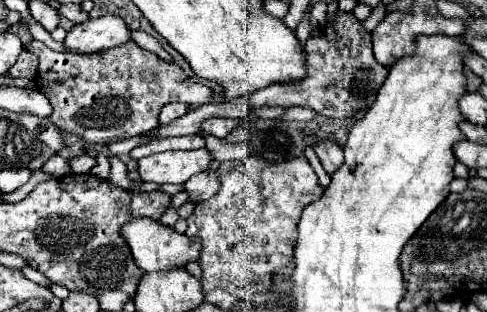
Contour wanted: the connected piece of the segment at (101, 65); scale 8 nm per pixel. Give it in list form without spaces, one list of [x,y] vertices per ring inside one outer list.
[[[32,41],[24,49],[38,57],[36,85],[52,105],[48,119],[60,131],[78,135],[86,143],[108,145],[118,139],[148,133],[158,125],[158,113],[164,105],[182,101],[194,107],[208,103],[212,97],[210,87],[184,77],[174,61],[164,61],[134,41],[92,55],[52,51],[40,41]]]

